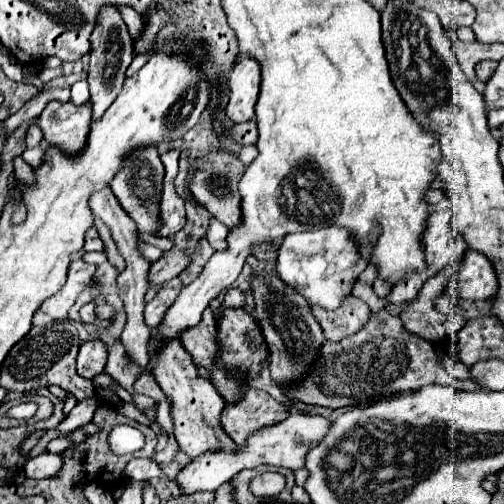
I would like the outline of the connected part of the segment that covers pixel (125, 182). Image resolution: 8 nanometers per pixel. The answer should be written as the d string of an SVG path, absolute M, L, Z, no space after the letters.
M144 146L144 150L134 150L134 154L130 154L124 160L124 166L120 166L120 170L116 172L116 178L112 178L110 188L114 196L118 198L124 212L130 214L130 218L134 218L138 230L144 234L154 234L160 228L158 204L162 194L162 178L164 178L164 166L154 146Z

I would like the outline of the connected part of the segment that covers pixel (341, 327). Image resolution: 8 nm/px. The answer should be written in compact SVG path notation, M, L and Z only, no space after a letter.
M352 294L344 298L340 308L336 310L324 310L320 306L312 306L312 312L320 322L322 332L328 340L342 340L344 336L358 332L370 316L370 308Z

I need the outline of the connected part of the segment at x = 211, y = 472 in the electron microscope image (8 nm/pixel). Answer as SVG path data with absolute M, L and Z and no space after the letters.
M290 414L284 422L276 426L266 426L264 430L256 430L256 434L248 436L248 442L236 450L214 450L196 456L188 466L184 466L176 476L176 486L182 496L190 496L196 492L214 492L218 486L228 482L234 474L246 468L256 468L260 464L284 466L290 470L304 468L304 458L310 448L318 446L324 434L330 428L330 420L322 416L306 416L306 414Z

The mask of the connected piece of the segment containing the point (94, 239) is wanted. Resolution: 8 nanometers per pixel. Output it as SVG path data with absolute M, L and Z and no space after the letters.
M90 228L88 232L86 232L86 240L84 240L84 250L98 250L98 252L102 252L104 250L104 242L102 242L102 238L98 236L98 230L96 228Z

